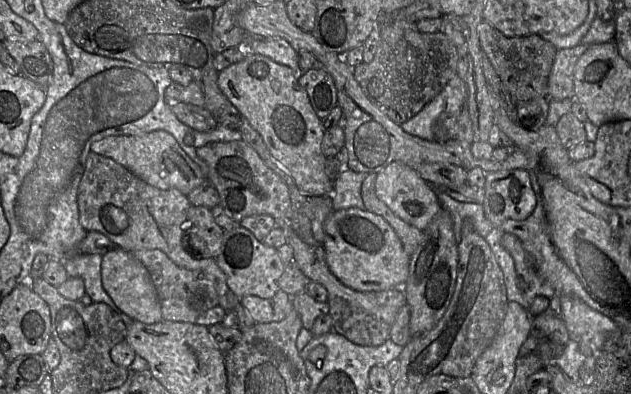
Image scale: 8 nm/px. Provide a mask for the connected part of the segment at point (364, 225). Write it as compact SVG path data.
M347 208L343 210L332 211L324 221L324 240L322 246L325 250L326 263L330 271L346 286L359 292L370 292L370 291L385 291L394 288L402 288L405 284L409 274L409 263L410 256L403 248L402 242L395 233L394 229L390 224L380 215L376 215L370 211L359 208Z

